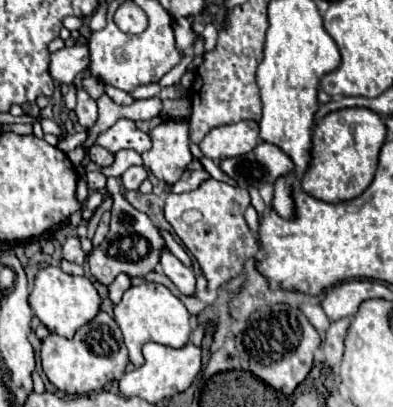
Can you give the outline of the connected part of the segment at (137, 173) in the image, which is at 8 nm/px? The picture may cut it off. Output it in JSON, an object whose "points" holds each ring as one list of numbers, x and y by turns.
{"points":[[130,167,124,175,122,175,122,185,126,191,134,191,140,187,140,183,146,179,146,169,144,167]]}

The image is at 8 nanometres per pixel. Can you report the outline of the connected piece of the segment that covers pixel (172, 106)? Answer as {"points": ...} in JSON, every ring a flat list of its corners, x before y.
{"points":[[166,99,160,115,162,115,162,119,188,119,190,101,188,99]]}

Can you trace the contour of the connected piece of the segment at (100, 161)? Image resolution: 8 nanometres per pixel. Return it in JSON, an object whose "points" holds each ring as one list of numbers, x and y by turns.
{"points":[[98,145,90,147,88,155,90,155,90,159,92,159,98,167,110,167,110,165,114,163,114,155,112,155,110,151,106,151,104,147,98,147]]}

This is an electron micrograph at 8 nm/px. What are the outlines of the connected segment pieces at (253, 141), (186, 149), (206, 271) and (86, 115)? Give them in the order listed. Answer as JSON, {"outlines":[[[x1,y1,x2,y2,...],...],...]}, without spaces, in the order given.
{"outlines":[[[240,121,214,127,202,141,200,151,214,161,250,153,258,145,258,123]],[[162,121,148,135,152,141,150,151,142,153,144,167,160,181,176,183,184,169,194,161,188,141,188,121]],[[212,177,206,179,196,191,188,191,188,193,180,193,180,195,168,193,168,197,166,197,166,207,164,207,166,221,172,225,174,233,182,239,184,247,196,257,202,275,208,279,208,291,216,291,220,285,238,277,244,271,246,259,252,259,258,251,258,241,254,239,254,235,244,219,244,211,248,207,250,207,250,193,244,187,234,187,224,181,216,181]],[[78,89,78,103,76,103,76,117,78,117,78,123,86,129,94,127,96,119,98,119,98,109,96,109,96,101,84,91,84,89]]]}

